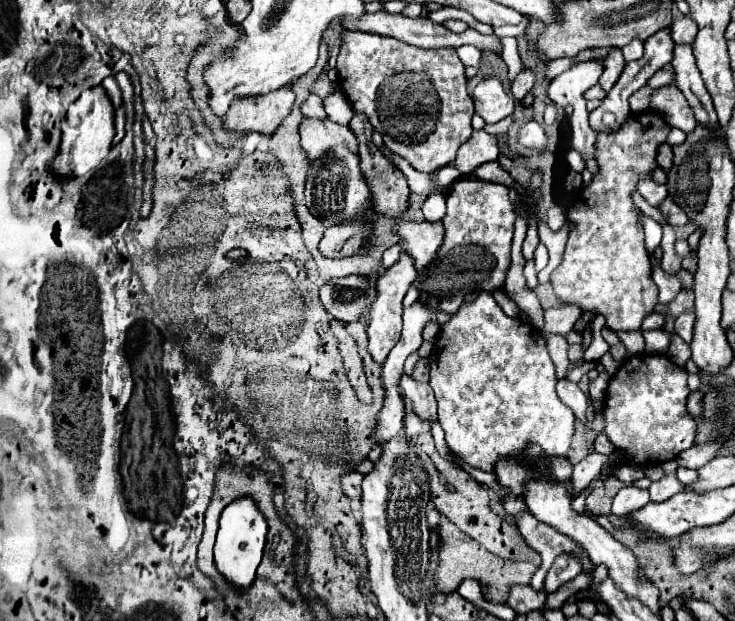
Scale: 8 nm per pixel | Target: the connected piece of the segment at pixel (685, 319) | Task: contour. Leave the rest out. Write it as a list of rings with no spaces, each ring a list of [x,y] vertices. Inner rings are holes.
[[[685,312],[681,314],[677,320],[675,320],[675,332],[685,340],[685,342],[691,342],[693,338],[693,322],[695,322],[695,316]]]

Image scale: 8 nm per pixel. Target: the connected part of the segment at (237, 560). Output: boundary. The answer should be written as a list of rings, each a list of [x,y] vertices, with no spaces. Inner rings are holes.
[[[239,498],[223,510],[219,520],[217,542],[215,542],[215,568],[239,592],[247,590],[255,580],[255,572],[263,556],[265,534],[267,534],[265,518],[261,516],[261,512],[257,510],[251,498]]]

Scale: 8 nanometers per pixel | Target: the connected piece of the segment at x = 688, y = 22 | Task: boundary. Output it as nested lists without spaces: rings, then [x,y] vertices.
[[[689,16],[675,20],[673,26],[671,26],[671,36],[673,36],[675,44],[691,44],[697,33],[698,26],[695,24],[695,20],[691,20]]]

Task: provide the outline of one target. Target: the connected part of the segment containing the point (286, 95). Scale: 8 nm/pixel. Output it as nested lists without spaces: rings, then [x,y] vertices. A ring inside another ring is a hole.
[[[283,86],[275,92],[257,98],[239,98],[231,104],[223,128],[233,134],[259,132],[271,136],[281,120],[291,112],[295,94],[291,86]]]

